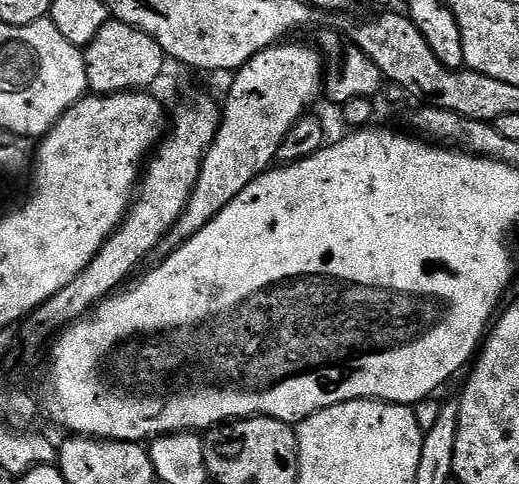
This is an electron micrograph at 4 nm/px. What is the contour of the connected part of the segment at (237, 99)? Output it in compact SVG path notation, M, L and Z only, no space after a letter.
M280 42L264 52L257 53L248 64L244 64L234 73L235 81L232 82L231 89L227 92L227 104L225 100L222 105L215 141L205 154L187 208L181 214L181 218L177 218L175 225L168 230L166 238L159 244L157 252L158 255L161 254L160 257L170 256L186 240L196 236L209 222L213 222L213 218L217 218L217 214L221 214L221 210L225 210L225 206L229 206L229 202L233 202L233 198L237 198L237 194L241 194L241 190L245 190L245 186L249 186L249 182L253 182L262 172L268 171L276 163L275 155L285 134L289 134L291 127L310 109L307 107L315 99L320 99L325 79L324 57L316 49L315 53L313 49L306 48L303 44L287 43Z

